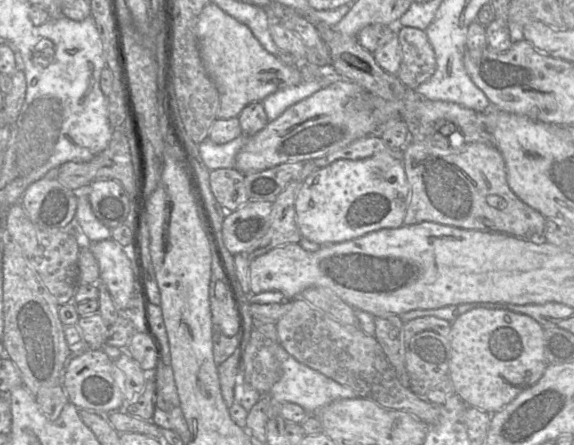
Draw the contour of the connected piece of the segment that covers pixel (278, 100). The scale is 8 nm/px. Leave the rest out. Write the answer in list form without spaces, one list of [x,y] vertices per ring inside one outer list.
[[[303,80],[296,86],[283,88],[266,96],[261,102],[268,121],[277,119],[289,107],[311,96],[322,87],[322,80]]]

